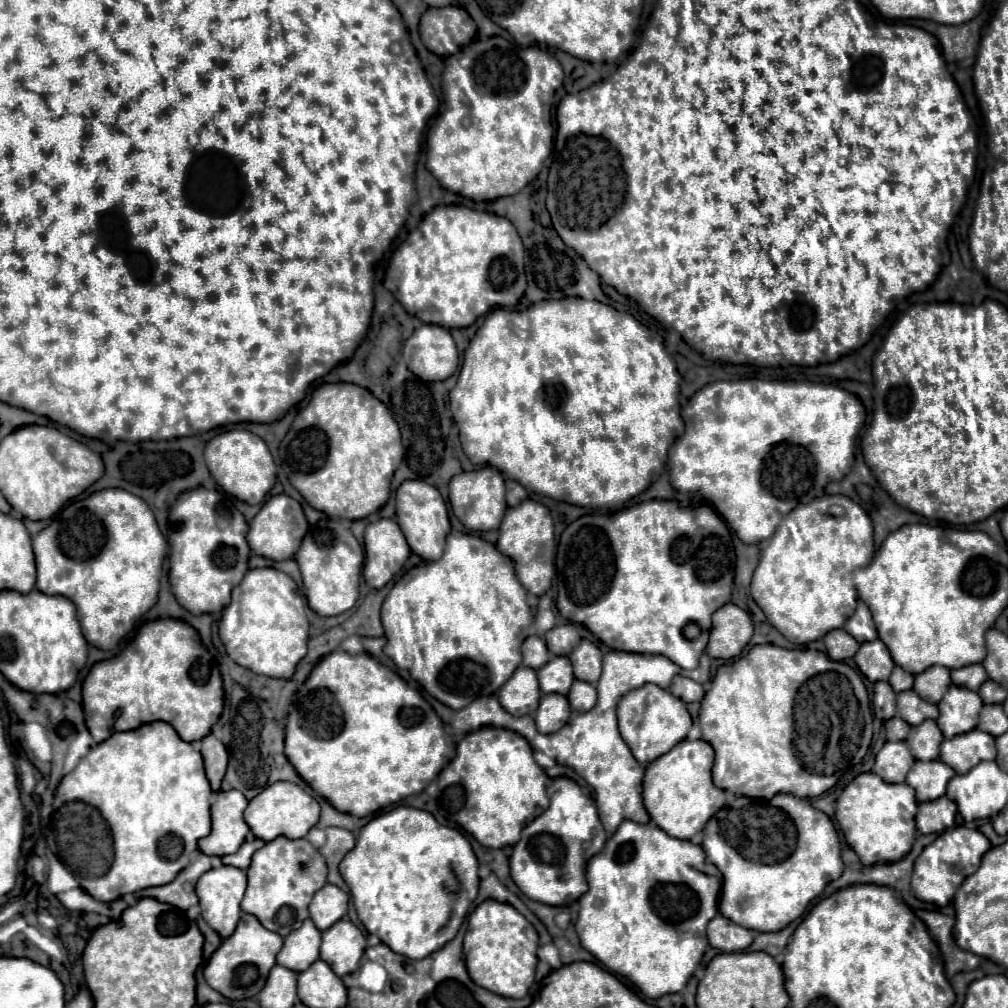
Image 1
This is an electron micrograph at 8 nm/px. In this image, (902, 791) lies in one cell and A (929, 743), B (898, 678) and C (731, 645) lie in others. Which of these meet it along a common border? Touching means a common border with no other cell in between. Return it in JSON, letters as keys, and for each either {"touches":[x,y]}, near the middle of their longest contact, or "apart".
{"A":"apart","B":"apart","C":"apart"}

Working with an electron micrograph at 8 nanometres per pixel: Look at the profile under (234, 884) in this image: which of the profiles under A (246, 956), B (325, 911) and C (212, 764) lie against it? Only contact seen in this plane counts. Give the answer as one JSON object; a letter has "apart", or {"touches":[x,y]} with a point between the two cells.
{"A":{"touches":[235,927]},"B":"apart","C":"apart"}

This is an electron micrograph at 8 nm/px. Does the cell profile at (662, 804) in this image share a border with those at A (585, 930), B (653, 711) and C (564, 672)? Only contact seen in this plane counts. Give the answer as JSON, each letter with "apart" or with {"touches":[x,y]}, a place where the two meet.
{"A":{"touches":[670,834]},"B":{"touches":[665,752]},"C":"apart"}

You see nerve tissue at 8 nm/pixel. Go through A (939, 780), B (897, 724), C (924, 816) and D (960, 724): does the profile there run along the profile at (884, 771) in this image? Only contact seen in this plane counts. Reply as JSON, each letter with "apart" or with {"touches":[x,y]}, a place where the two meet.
{"A":{"touches":[909,770]},"B":{"touches":[896,740]},"C":"apart","D":"apart"}

